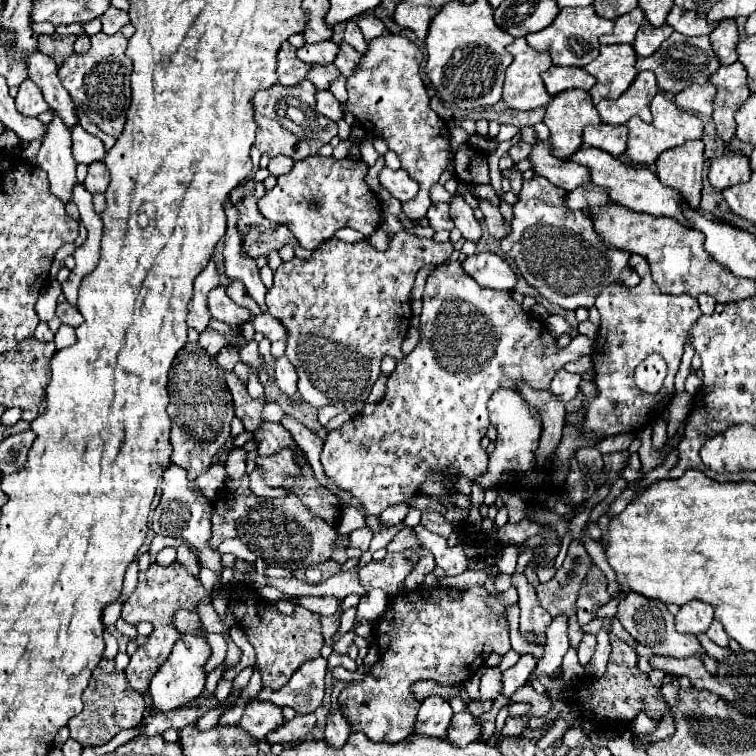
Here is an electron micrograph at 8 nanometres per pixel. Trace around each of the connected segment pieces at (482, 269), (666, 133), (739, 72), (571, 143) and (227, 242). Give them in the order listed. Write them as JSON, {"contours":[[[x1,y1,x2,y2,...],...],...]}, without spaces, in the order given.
{"contours":[[[482,252,466,258,462,262,462,270,484,288,514,290,516,286,516,274,512,268,492,252]],[[656,94,652,104,650,104,650,110,652,110,652,116,654,120,650,124,642,122,638,116,630,118,630,122,626,124,628,130,630,130,630,136,628,136,628,150,626,150,626,156,634,162,634,164,644,164,644,166,650,166,656,162,656,158,664,152,664,150,670,150,674,146,680,146,688,140,700,140,702,138,702,130,704,130,704,124,702,120,696,116,696,114,690,114,686,110,680,110,674,102,670,102,664,94]],[[734,62,732,66,720,66,712,76,710,82,716,86,716,98,714,98,714,112,712,120,716,124,718,136,724,142,730,142,736,132,734,114,744,104,744,100,750,96,750,90,746,86,746,70,740,62]],[[570,90,552,98,546,106,544,124,550,128,554,156,568,160,582,148,582,130,590,124,602,124,602,120,586,90]],[[230,202,226,204,226,216,228,216,228,230,224,236,224,252,222,252,224,272,228,278,242,280,248,288,248,294,258,302,262,312,267,312,266,287,260,280,260,270,258,270,254,258,246,256,242,252,242,242,240,242,238,228,236,228,236,208]]]}

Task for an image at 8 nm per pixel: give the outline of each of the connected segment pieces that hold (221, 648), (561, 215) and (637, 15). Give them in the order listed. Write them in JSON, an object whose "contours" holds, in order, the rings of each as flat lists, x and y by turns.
{"contours":[[[203,633,211,646,212,654,206,663,206,675,208,675,216,666,222,664,227,652,227,643,224,637,216,633]],[[534,176,532,182,524,182,520,192,520,202,514,206,514,219,511,222,510,234,500,241,501,249,516,262,518,272,528,282,528,286,536,288,540,296,544,296,548,302,564,308,564,310,576,310,576,308,590,308,594,306,594,300,606,284,618,282,622,286,636,286,640,282,640,276,628,266,628,252,606,248,602,240,598,240,598,234,594,232,594,222,590,220,590,214,586,210,570,210,564,206,564,194,566,190,550,184,542,176]],[[634,8,632,12,618,16,614,20,614,32,602,36,600,44,632,44,642,20,644,12,640,8]]]}

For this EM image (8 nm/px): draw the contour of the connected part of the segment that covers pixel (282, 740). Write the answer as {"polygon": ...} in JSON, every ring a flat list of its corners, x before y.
{"polygon":[[296,714,292,720,284,722,282,728,278,728,276,732,272,732,270,736,266,736,266,740,270,744,290,744,290,742,298,742,302,740,316,724,316,716,314,714]]}

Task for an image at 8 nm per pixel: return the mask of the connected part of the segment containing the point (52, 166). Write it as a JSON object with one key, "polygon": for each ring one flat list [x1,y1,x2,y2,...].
{"polygon":[[54,116,54,120,48,124,48,132,38,150,36,164,48,172,50,192,56,198,60,198,64,204,72,202,70,192,74,184,78,184,76,160,72,156,70,130,64,126,64,122,58,116]]}

